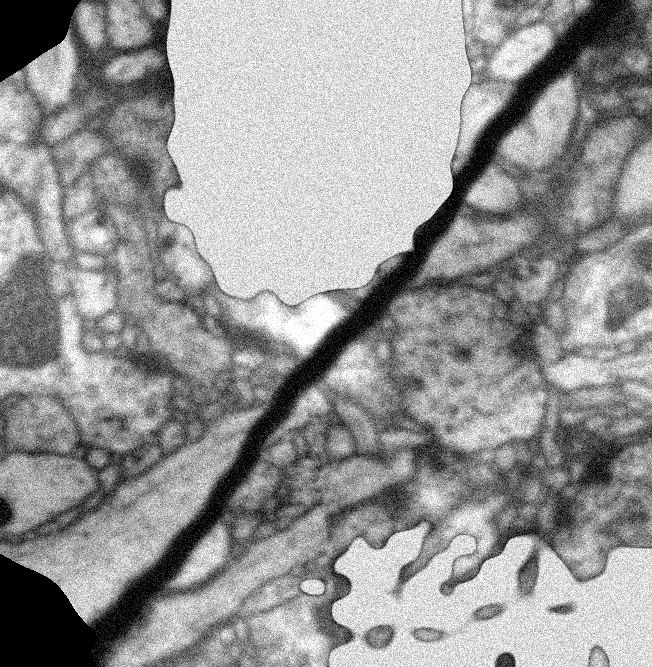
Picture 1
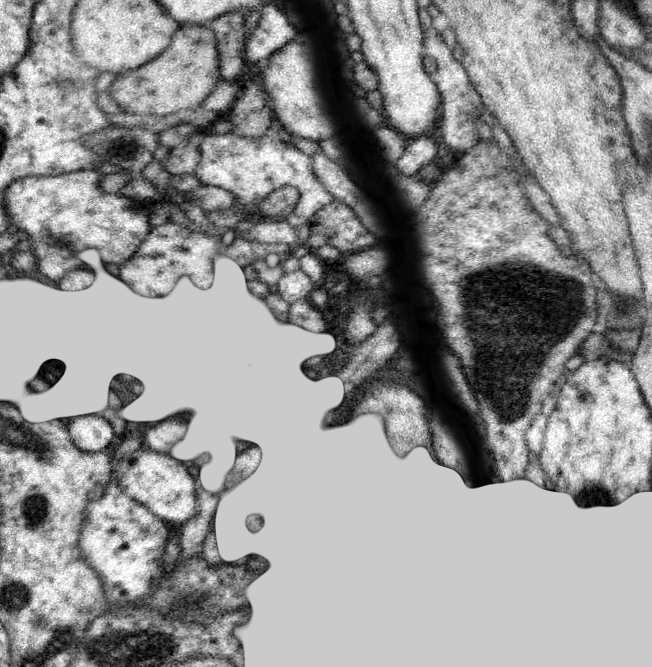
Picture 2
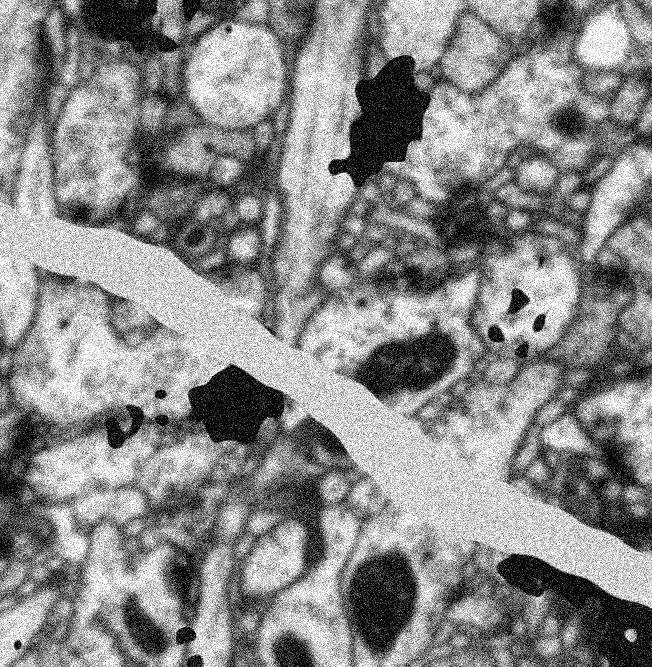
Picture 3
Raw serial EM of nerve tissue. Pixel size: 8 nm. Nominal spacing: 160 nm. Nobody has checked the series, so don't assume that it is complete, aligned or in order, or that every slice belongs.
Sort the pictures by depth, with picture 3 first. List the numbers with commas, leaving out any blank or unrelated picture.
3, 1, 2

